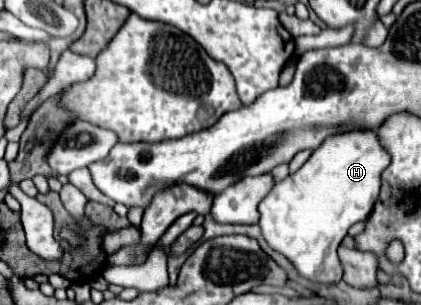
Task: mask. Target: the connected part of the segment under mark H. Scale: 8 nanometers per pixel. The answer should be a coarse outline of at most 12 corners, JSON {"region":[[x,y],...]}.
{"region":[[375,132],[325,140],[259,204],[295,270],[343,280],[341,240],[379,196]]}

